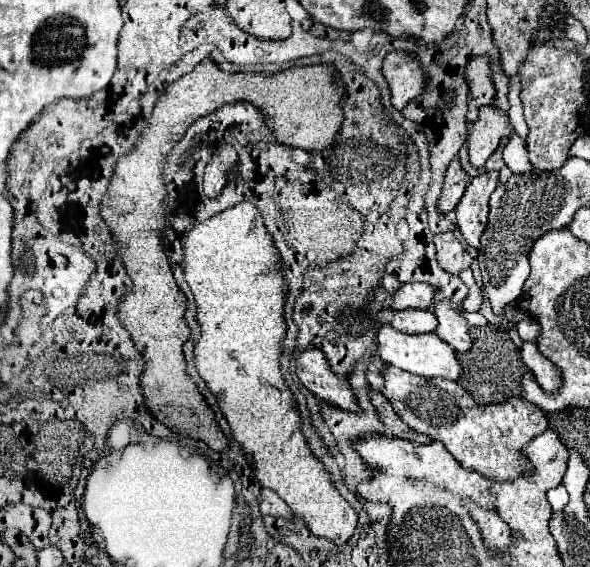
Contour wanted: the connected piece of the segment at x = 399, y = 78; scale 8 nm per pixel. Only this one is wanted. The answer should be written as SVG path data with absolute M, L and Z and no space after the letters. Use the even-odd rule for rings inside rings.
M389 53L383 61L383 75L391 87L391 103L395 109L403 109L427 87L427 77L423 77L423 69L419 69L419 61L411 53Z

